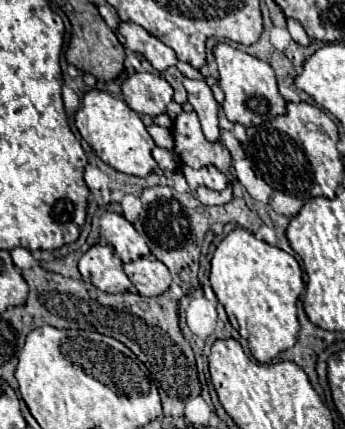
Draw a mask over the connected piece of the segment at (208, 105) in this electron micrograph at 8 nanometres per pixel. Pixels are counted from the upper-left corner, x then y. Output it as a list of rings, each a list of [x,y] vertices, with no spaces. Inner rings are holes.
[[[187,77],[183,79],[183,85],[189,93],[189,103],[199,115],[205,137],[209,141],[217,141],[221,131],[217,123],[217,101],[211,93],[211,87],[205,83],[205,79],[187,79]]]

